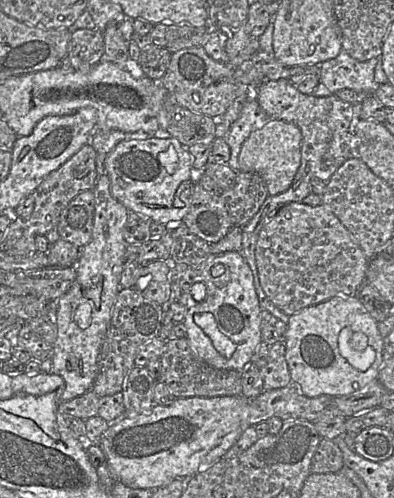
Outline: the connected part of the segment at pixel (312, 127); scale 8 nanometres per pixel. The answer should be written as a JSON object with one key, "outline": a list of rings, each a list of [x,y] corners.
{"outline":[[[286,78],[264,81],[256,86],[257,101],[270,119],[278,119],[296,124],[302,133],[301,163],[291,186],[277,195],[269,195],[254,217],[242,227],[242,254],[254,277],[254,287],[260,307],[269,311],[276,319],[288,323],[289,316],[277,308],[267,297],[260,284],[255,259],[255,248],[263,226],[286,204],[301,202],[311,192],[310,181],[318,178],[328,182],[336,170],[349,158],[352,152],[348,146],[348,132],[355,127],[353,105],[341,100],[334,94],[326,97],[299,92]]]}

